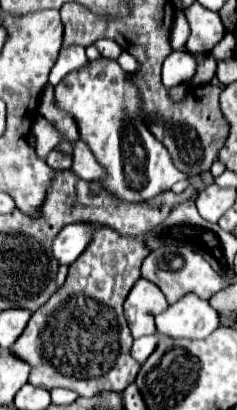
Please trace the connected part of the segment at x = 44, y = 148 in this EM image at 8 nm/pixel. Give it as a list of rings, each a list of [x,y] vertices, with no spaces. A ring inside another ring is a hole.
[[[39,116],[39,118],[35,120],[31,132],[33,132],[35,138],[37,138],[35,152],[37,152],[37,156],[39,156],[41,160],[45,160],[47,154],[49,154],[49,152],[57,146],[57,142],[61,140],[61,136],[57,134],[57,130],[55,130],[43,116]]]

